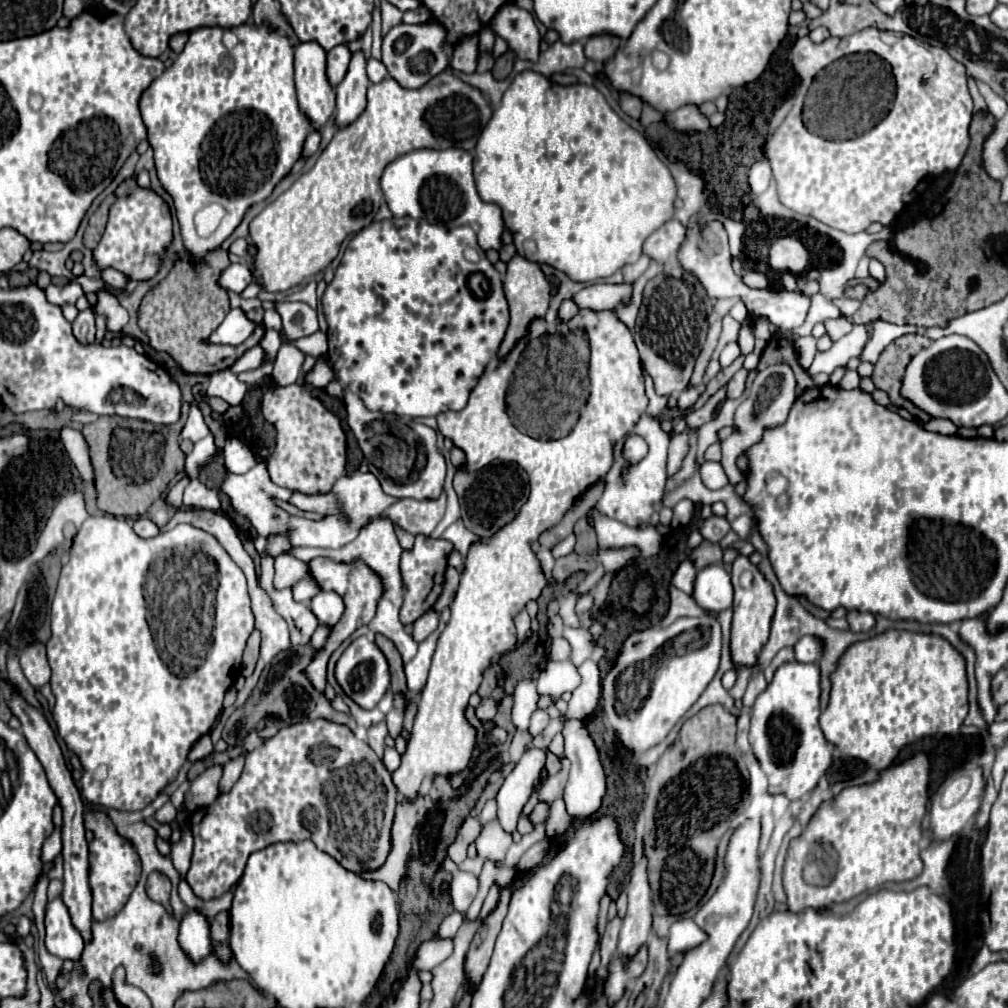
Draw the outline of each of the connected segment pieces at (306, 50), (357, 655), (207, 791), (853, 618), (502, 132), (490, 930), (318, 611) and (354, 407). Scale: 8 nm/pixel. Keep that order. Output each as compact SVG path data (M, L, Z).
M300 42L294 52L296 92L312 128L322 128L336 110L336 92L326 76L326 50L316 42Z
M366 636L356 638L340 656L338 664L336 664L336 680L342 686L342 690L354 700L358 702L358 706L362 708L374 708L380 698L388 692L390 688L390 670L388 670L388 662L382 654L382 650L376 646L376 642L368 640Z
M210 766L206 772L202 772L188 790L188 800L184 800L184 806L188 812L200 810L210 806L218 798L218 782L222 778L222 766Z
M850 610L846 618L848 618L848 626L852 632L866 632L874 626L874 614L868 614L868 612Z
M532 70L520 72L510 88L504 92L500 106L494 110L490 122L482 130L476 148L474 148L474 178L478 194L484 202L494 202L502 208L504 214L504 226L514 238L516 252L524 256L530 262L536 264L550 264L556 270L562 270L568 274L574 282L598 282L602 278L612 276L616 270L620 270L626 264L636 262L642 256L642 244L644 240L658 230L664 222L668 222L674 214L674 200L676 200L676 186L670 170L666 164L656 156L656 152L650 148L646 138L630 128L606 102L606 98L588 84L572 84L572 86L560 86L550 82L546 76L536 74Z
M510 886L500 888L500 900L498 900L496 908L484 918L482 926L478 928L478 932L474 934L474 938L470 942L470 950L468 950L466 962L464 962L466 978L470 980L470 990L474 990L474 986L480 982L482 974L486 972L486 966L488 966L492 950L494 950L496 936L502 928L502 920L506 918L506 912L510 906L510 898L512 898L512 888Z
M318 592L312 598L310 608L312 608L312 612L316 614L316 618L320 622L334 626L340 620L345 606L342 598L338 598L338 594L334 594L334 592Z
M344 390L344 406L348 412L348 426L364 426L364 420L374 420L374 416L370 416L372 412L362 404L360 396Z

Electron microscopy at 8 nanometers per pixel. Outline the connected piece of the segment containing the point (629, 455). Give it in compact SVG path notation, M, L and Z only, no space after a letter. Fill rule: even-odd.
M628 436L626 438L624 450L622 450L622 456L624 456L626 464L634 466L642 458L646 458L646 454L648 454L648 446L646 446L646 440L642 436Z

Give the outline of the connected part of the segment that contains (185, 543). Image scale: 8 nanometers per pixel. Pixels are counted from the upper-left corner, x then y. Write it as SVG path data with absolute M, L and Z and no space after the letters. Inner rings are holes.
M90 516L80 526L70 548L70 560L66 566L62 566L62 574L58 580L56 596L52 602L52 638L48 640L46 648L48 648L48 662L52 668L50 684L56 696L54 722L58 726L58 734L64 738L68 748L76 752L76 756L80 758L86 770L82 774L80 784L82 784L82 794L88 802L106 808L116 808L116 810L142 810L176 778L180 766L186 762L192 744L202 734L206 734L212 728L212 724L218 720L224 694L240 676L242 652L252 630L254 630L254 616L250 610L246 578L212 534L188 524L178 524L176 528L168 532L160 532L154 538L140 538L126 518L114 518L114 516ZM102 764L108 768L108 774L100 782L100 788L94 788L94 772Z

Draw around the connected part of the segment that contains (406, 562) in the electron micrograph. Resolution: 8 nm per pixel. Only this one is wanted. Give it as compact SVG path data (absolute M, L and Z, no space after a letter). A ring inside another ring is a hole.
M424 535L415 536L413 550L404 550L400 556L400 572L402 572L402 584L404 584L404 600L400 606L400 622L414 624L424 612L428 612L438 596L442 594L444 586L444 572L440 568L446 568L446 558L454 550L452 542L444 538L433 539Z

